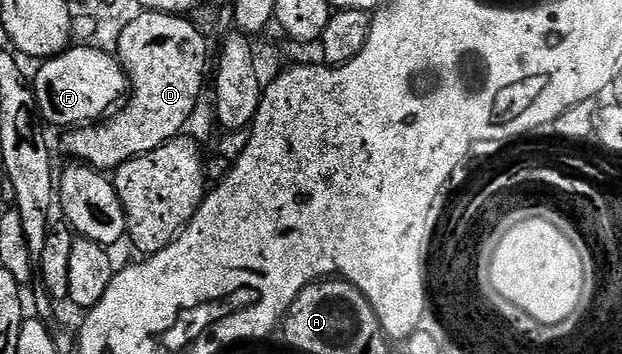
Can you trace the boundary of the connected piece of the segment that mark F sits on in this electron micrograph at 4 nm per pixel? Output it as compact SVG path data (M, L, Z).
M75 44L56 54L55 57L46 59L43 66L33 76L33 89L36 96L36 104L39 115L44 123L52 122L55 126L64 128L82 127L84 124L94 124L108 113L107 110L119 97L126 95L129 90L129 75L124 70L118 57L114 53L106 54L103 50L94 50L91 44Z

